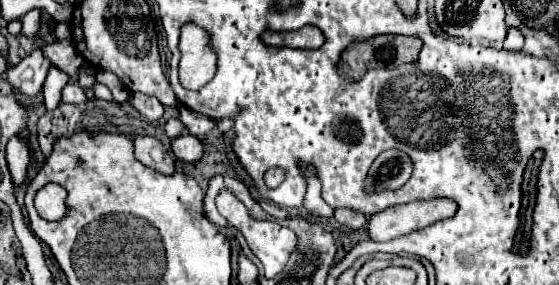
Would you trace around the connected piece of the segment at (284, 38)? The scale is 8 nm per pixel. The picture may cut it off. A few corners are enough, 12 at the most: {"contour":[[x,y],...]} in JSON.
{"contour":[[316,26],[296,32],[266,32],[270,46],[318,49],[324,34]]}

